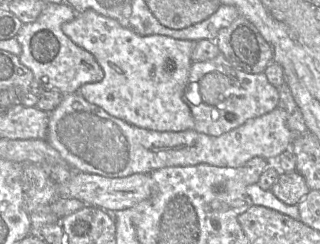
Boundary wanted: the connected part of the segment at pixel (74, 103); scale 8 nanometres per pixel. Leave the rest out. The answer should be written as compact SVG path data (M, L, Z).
M77 93L65 95L60 104L49 113L46 141L60 153L74 173L91 173L120 178L136 173L151 174L155 170L174 166L208 164L217 167L239 168L253 157L262 157L273 163L281 153L290 149L292 134L287 127L286 112L280 106L220 136L210 136L194 130L161 132L140 128L108 114L104 109L88 102Z

